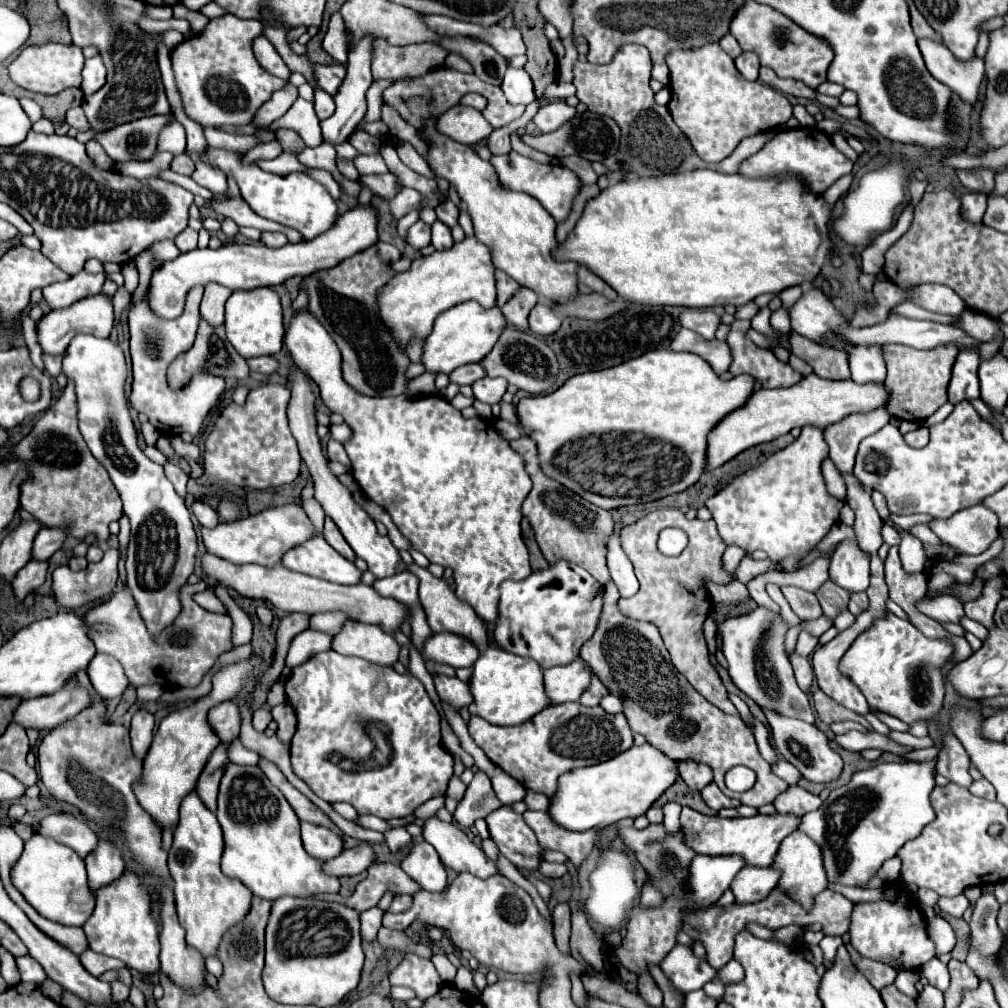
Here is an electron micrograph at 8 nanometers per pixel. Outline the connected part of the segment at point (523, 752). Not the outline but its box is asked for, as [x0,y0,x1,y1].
[468,702,632,796]

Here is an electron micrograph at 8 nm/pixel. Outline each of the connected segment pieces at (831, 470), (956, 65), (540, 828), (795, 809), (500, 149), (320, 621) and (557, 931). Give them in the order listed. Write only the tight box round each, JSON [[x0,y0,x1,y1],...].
[[821,458,846,500],[918,40,985,104],[524,812,600,868],[774,786,822,816],[486,102,540,154],[310,612,348,636],[552,904,570,954]]

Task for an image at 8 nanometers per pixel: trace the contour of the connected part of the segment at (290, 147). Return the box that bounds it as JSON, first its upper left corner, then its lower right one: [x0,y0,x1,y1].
[275,128,306,155]

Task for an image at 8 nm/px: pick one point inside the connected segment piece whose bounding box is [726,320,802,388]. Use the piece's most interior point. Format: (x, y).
(746, 358)

